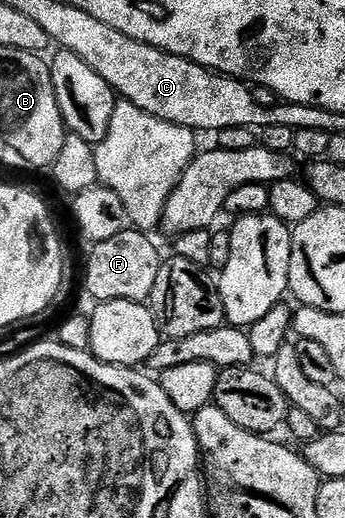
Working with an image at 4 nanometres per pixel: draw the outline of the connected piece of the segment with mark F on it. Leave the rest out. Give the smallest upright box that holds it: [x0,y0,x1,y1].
[84,228,162,303]

